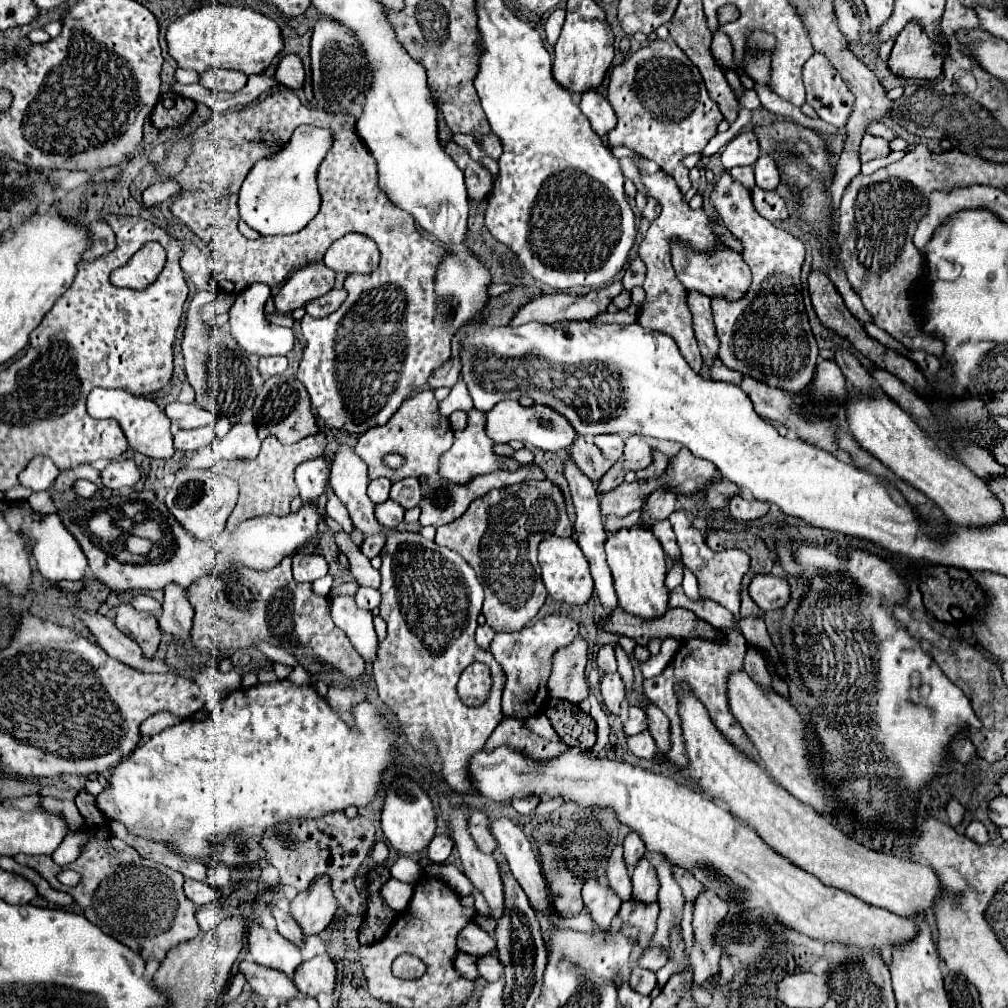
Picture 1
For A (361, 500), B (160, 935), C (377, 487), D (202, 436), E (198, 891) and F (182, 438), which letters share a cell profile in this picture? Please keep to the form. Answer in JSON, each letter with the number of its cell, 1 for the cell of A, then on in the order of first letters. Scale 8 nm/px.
{"A":1,"B":2,"C":3,"D":4,"E":5,"F":4}

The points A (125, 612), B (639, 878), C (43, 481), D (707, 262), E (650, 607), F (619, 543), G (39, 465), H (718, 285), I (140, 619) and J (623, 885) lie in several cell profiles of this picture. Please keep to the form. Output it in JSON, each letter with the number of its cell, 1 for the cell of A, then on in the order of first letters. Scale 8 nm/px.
{"A":1,"B":2,"C":3,"D":4,"E":5,"F":5,"G":3,"H":4,"I":1,"J":6}

